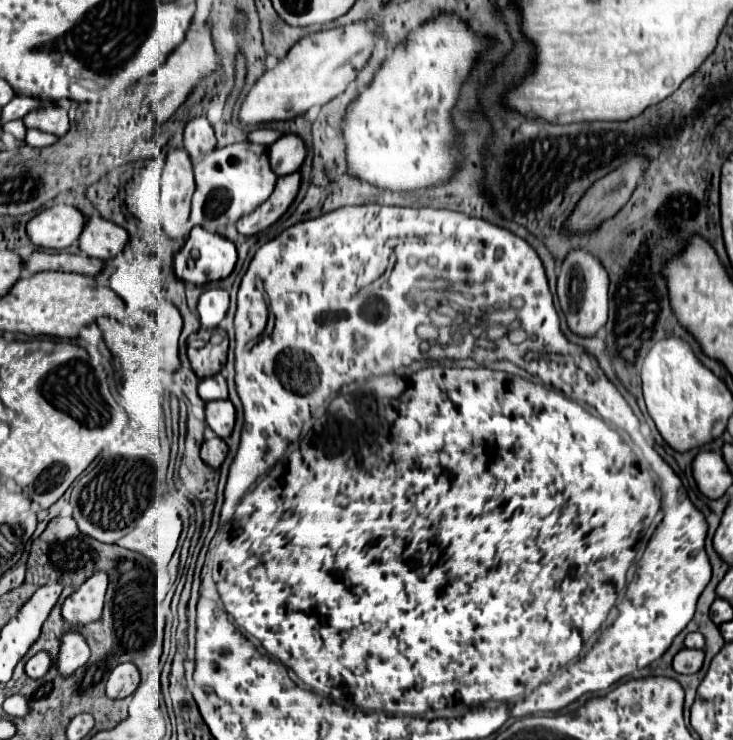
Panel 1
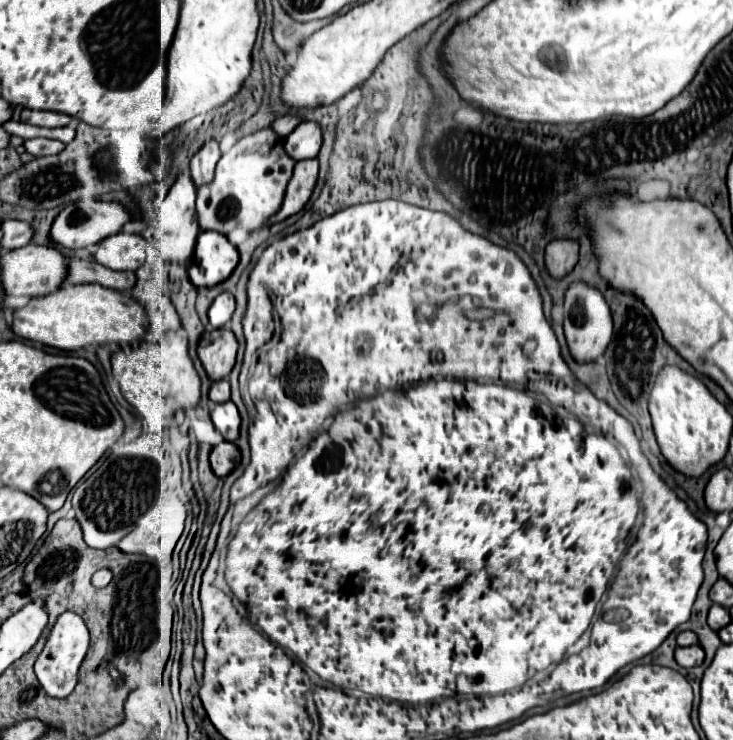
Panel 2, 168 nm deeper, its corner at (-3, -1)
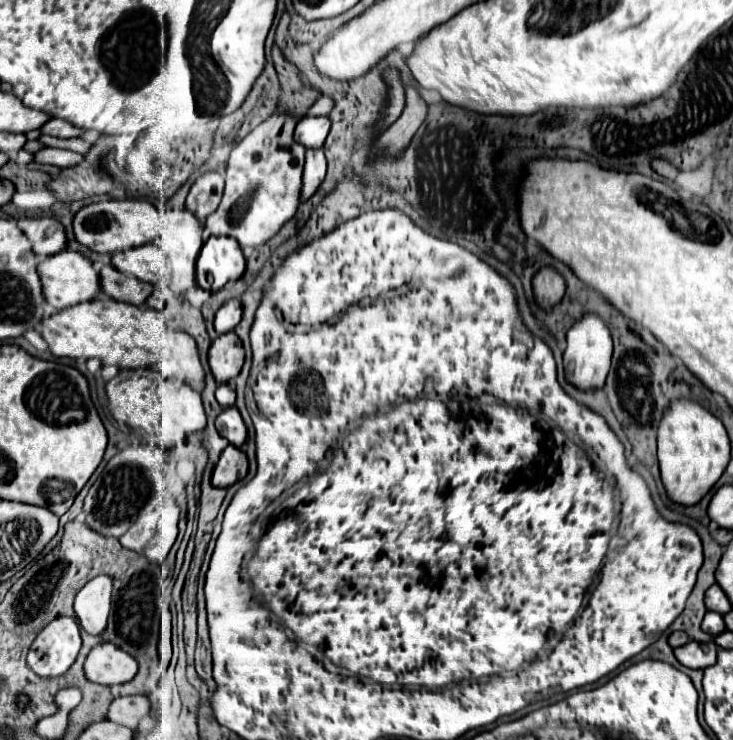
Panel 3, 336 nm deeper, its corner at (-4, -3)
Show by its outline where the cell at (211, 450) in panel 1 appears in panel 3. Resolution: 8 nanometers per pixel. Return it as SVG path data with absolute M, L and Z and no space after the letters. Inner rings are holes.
M227 446L213 470L213 486L217 488L229 488L233 486L237 480L245 478L249 472L249 462L247 456L235 448L235 446Z

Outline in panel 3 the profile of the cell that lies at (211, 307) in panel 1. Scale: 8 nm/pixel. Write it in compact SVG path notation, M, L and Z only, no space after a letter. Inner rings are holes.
M227 300L215 314L215 332L225 334L233 330L241 322L241 302L239 300Z

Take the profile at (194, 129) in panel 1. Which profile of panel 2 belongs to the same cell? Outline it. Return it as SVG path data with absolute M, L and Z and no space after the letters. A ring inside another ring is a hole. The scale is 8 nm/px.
M210 138L190 160L190 170L192 170L192 180L196 186L202 186L206 182L212 180L214 176L214 168L216 168L216 162L220 160L222 152L220 152L220 146L214 138Z

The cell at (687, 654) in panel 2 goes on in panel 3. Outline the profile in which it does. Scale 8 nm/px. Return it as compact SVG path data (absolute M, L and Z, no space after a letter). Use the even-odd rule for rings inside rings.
M687 642L685 646L675 648L677 660L687 668L709 668L717 662L715 642Z

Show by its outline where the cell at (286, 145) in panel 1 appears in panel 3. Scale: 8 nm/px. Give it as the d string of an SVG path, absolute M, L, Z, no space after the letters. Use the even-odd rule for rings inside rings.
M303 116L295 128L295 140L305 148L321 148L329 134L329 118L327 116Z

